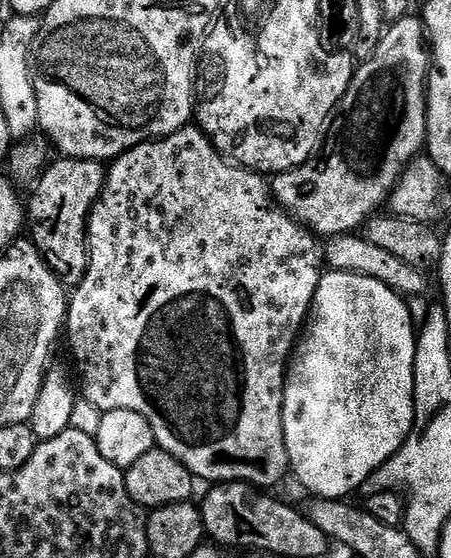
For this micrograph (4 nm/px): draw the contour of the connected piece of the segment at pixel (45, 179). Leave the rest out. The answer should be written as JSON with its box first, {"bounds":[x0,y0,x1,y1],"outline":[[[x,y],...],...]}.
{"bounds":[27,156,105,272],"outline":[[[64,156],[58,159],[58,162],[53,160],[46,165],[39,181],[32,187],[33,199],[27,202],[27,220],[31,228],[33,224],[31,242],[46,259],[83,272],[88,269],[88,217],[104,189],[105,178],[95,179],[95,190],[91,191],[90,159]]]}

